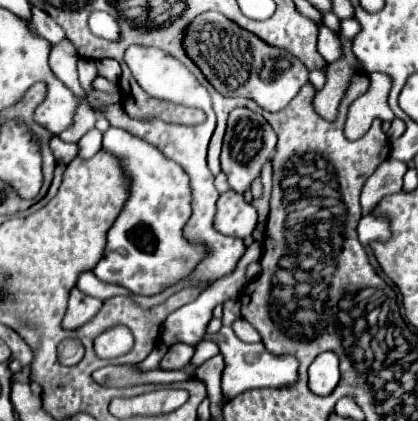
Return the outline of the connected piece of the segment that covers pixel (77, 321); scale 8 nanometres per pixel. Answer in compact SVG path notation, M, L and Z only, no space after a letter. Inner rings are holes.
M77 287L71 291L69 297L69 307L65 313L65 319L61 323L63 329L79 329L81 325L85 325L87 321L91 321L97 311L101 309L101 301L95 297L89 297L85 293L81 293Z

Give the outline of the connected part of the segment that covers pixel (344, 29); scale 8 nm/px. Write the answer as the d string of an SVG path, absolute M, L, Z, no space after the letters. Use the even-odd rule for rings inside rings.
M343 19L343 21L339 23L339 31L341 31L341 35L347 37L347 39L353 39L355 33L359 33L359 27L361 27L361 25L359 25L355 19Z

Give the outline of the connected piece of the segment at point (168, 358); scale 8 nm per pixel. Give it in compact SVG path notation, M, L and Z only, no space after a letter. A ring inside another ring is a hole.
M185 343L171 345L169 351L165 353L165 357L161 359L159 367L161 369L181 369L181 367L185 367L185 363L189 363L195 349L196 347L187 347Z

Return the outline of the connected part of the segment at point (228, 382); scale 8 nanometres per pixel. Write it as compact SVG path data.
M230 299L223 304L222 327L216 334L206 333L203 337L215 341L222 354L225 367L222 372L221 390L225 399L233 399L235 395L261 389L261 387L287 387L297 381L297 359L291 355L275 357L263 345L249 345L235 337L231 323L241 317L241 303L239 300Z

